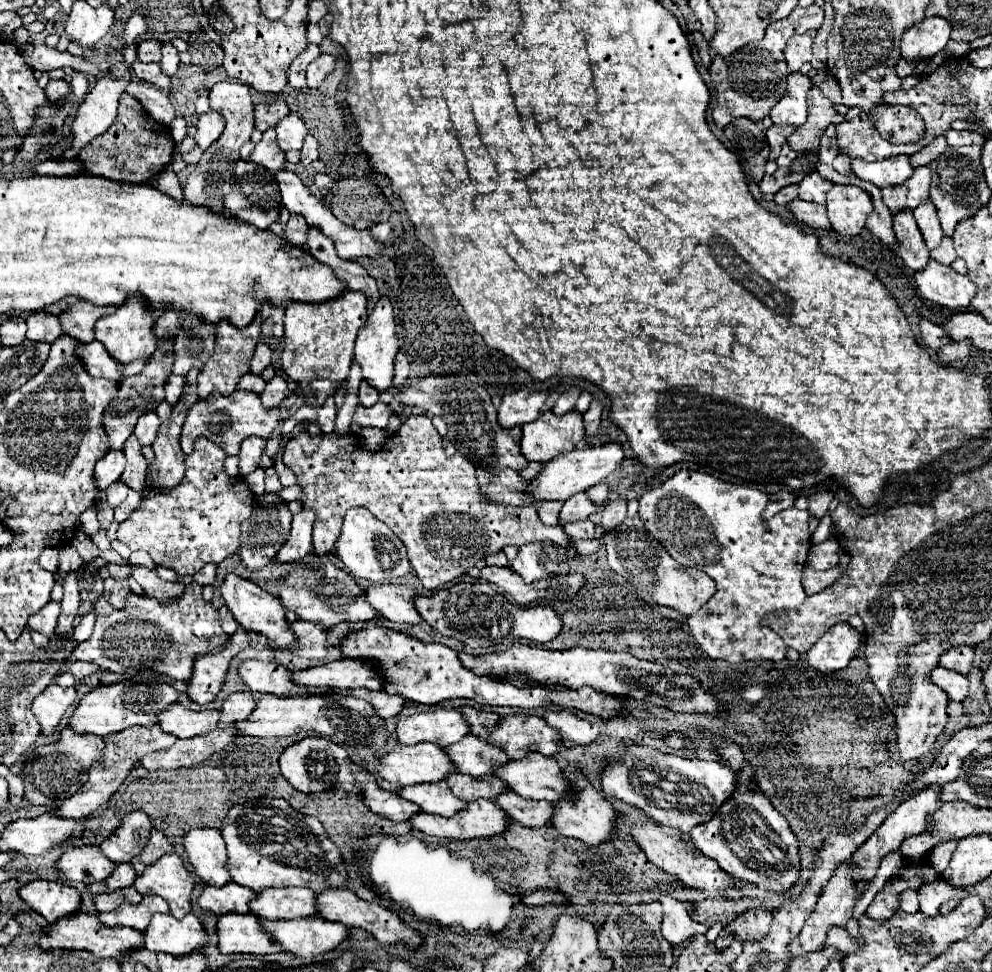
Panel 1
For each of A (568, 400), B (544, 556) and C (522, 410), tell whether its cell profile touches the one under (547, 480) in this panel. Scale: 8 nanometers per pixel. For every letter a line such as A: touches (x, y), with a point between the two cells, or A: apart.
A: apart
B: apart
C: apart

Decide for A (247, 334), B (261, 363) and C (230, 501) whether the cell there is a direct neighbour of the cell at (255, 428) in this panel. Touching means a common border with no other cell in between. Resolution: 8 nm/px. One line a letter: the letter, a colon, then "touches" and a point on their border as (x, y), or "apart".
A: touches (219, 394)
B: apart
C: touches (210, 441)

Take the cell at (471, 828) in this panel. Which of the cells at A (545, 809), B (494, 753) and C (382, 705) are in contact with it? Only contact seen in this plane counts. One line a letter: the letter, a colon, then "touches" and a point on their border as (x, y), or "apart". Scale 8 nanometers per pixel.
A: touches (503, 809)
B: apart
C: apart

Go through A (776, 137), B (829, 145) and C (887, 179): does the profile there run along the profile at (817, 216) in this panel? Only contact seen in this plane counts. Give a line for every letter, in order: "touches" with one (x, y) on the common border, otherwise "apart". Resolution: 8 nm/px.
A: apart
B: apart
C: apart

